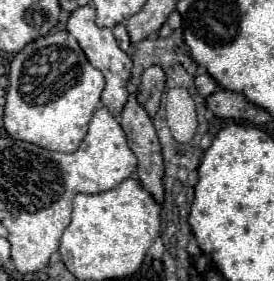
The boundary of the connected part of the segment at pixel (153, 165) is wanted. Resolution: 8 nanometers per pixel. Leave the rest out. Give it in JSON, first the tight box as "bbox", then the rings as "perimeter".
{"bbox":[119,95,165,205],"perimeter":[[[129,95],[129,101],[119,117],[119,125],[123,127],[129,147],[137,157],[137,181],[143,189],[147,189],[153,199],[163,205],[165,187],[163,187],[163,153],[161,143],[155,135],[153,121],[145,113],[145,109],[135,101],[135,95]]]}

